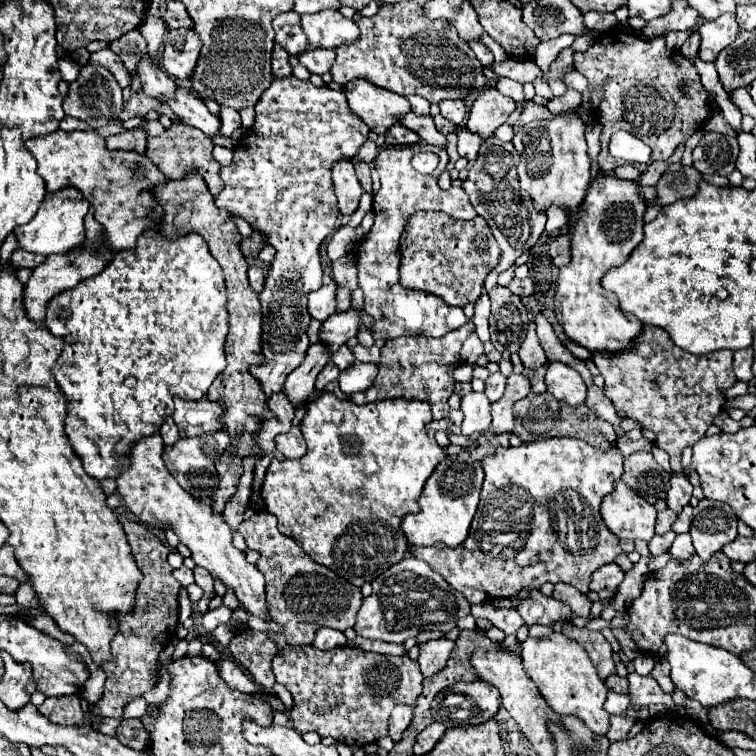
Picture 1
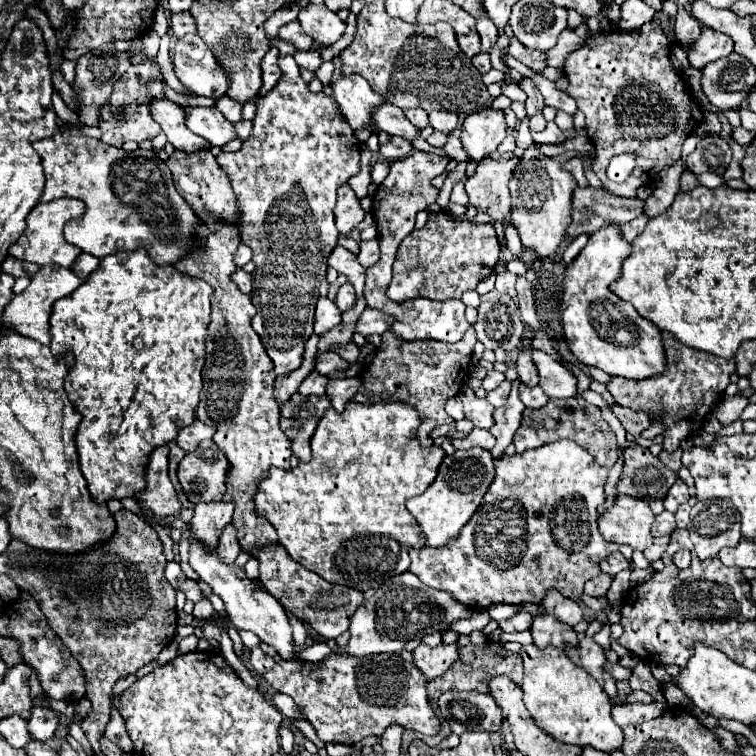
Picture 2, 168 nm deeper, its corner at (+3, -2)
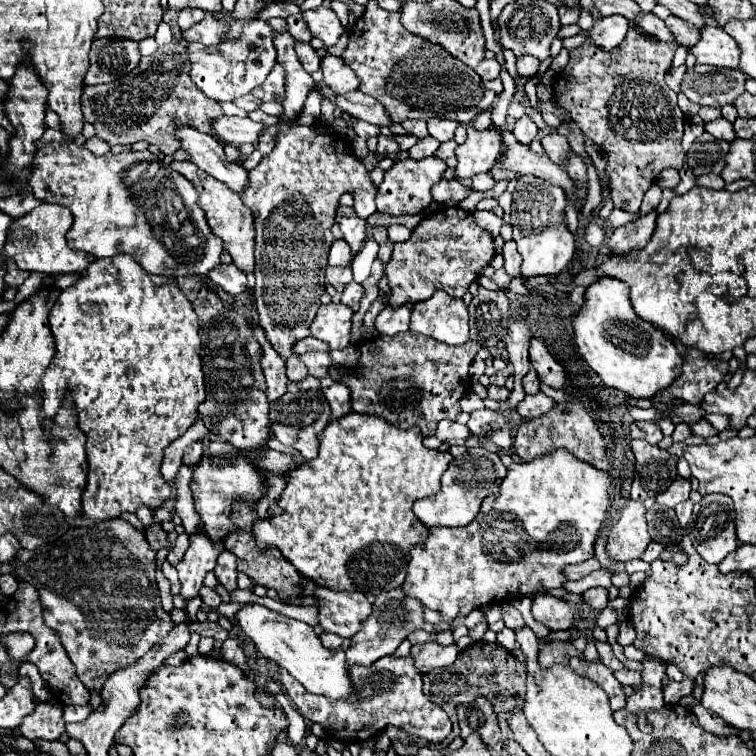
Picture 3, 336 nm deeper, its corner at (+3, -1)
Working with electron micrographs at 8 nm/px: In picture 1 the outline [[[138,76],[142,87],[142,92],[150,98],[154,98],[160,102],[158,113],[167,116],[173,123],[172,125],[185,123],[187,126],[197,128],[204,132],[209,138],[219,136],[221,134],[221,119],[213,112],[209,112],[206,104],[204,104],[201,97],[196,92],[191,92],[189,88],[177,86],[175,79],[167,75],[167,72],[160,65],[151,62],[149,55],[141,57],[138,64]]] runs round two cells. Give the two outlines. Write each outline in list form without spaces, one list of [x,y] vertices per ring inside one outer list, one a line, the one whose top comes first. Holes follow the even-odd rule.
[[[149,55],[141,57],[138,64],[138,76],[142,87],[142,92],[150,98],[160,102],[158,113],[167,116],[173,123],[182,123],[180,116],[169,106],[169,99],[174,100],[174,91],[177,91],[175,79],[167,75],[167,72],[160,65],[151,62]]]
[[[179,86],[177,91],[174,91],[174,100],[169,99],[168,103],[171,109],[180,116],[182,123],[187,126],[201,130],[209,138],[221,134],[221,119],[213,112],[209,112],[196,92]]]

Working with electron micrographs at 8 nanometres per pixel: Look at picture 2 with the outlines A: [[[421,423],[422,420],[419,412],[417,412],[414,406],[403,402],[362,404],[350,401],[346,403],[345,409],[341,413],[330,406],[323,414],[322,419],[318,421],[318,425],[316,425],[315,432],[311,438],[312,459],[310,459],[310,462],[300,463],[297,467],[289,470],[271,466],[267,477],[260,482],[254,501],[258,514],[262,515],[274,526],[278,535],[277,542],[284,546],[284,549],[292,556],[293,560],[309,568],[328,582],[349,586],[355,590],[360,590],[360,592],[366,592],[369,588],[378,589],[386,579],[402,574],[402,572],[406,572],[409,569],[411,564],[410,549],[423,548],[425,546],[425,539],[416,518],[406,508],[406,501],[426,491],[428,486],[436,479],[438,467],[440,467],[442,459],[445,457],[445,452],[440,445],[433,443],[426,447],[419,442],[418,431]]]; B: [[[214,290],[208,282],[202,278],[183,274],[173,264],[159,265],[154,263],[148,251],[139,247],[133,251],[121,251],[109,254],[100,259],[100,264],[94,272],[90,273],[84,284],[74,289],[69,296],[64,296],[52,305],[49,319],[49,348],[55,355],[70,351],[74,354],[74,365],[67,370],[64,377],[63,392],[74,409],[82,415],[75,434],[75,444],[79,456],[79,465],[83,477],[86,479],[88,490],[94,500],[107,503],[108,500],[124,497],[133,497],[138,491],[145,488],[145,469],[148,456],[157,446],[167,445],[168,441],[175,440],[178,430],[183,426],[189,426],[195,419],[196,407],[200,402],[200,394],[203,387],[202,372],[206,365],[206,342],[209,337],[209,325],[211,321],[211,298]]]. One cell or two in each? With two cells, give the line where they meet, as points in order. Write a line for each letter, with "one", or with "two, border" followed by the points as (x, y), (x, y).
A: one
B: one

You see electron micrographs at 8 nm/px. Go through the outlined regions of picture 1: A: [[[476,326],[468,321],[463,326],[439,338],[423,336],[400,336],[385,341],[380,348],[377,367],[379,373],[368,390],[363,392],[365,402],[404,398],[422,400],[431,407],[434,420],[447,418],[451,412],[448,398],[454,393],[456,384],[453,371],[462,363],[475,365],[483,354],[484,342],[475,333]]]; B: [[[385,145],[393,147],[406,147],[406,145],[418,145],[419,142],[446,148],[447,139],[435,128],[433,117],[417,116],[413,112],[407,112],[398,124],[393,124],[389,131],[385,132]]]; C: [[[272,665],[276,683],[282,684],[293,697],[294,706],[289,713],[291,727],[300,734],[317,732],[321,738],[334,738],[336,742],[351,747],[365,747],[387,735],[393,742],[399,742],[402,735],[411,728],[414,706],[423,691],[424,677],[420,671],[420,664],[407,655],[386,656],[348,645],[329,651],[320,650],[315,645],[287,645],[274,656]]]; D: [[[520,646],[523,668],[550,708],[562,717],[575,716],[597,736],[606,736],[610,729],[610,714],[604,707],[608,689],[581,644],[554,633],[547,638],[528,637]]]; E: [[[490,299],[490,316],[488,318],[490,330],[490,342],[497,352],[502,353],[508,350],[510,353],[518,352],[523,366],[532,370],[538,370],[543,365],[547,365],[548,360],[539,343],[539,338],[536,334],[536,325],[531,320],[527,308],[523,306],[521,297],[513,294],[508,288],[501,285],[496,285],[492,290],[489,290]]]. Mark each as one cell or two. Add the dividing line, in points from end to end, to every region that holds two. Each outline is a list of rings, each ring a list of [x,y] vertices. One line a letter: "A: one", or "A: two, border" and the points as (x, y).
A: two, border (474, 333), (472, 332), (462, 343), (460, 350), (462, 362)
B: two, border (398, 123), (413, 131), (419, 141)
C: two, border (413, 707), (404, 703), (398, 703), (390, 711), (387, 721), (388, 734)
D: one
E: two, border (531, 320), (527, 325), (525, 337), (521, 341), (518, 351)

